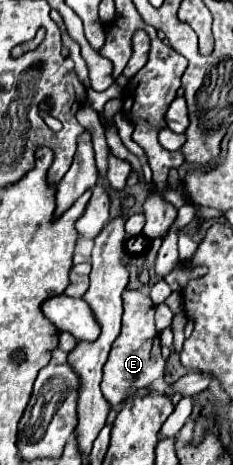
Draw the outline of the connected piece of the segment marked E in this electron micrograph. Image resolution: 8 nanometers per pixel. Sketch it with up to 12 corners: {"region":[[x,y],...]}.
{"region":[[124,290],[122,334],[104,364],[110,406],[164,376],[154,304]]}

